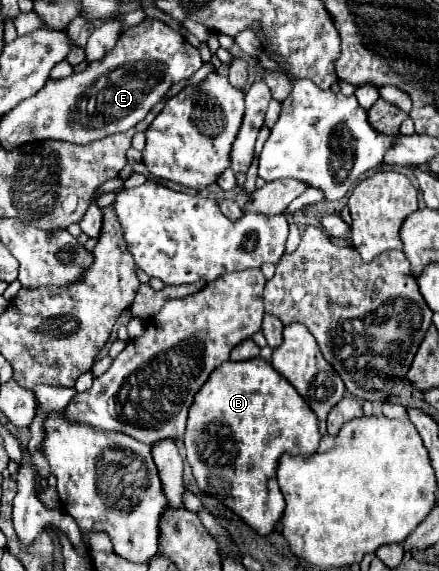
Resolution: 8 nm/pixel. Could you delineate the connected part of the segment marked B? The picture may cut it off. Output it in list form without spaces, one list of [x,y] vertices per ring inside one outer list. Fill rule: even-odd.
[[[260,357],[238,363],[228,361],[216,367],[204,387],[196,393],[184,433],[186,459],[192,465],[200,491],[222,501],[260,535],[268,535],[284,511],[284,497],[276,483],[278,459],[284,453],[310,455],[316,451],[318,441],[320,431],[314,411],[308,407],[308,403],[304,403],[304,399],[300,399],[298,391],[268,361]]]

